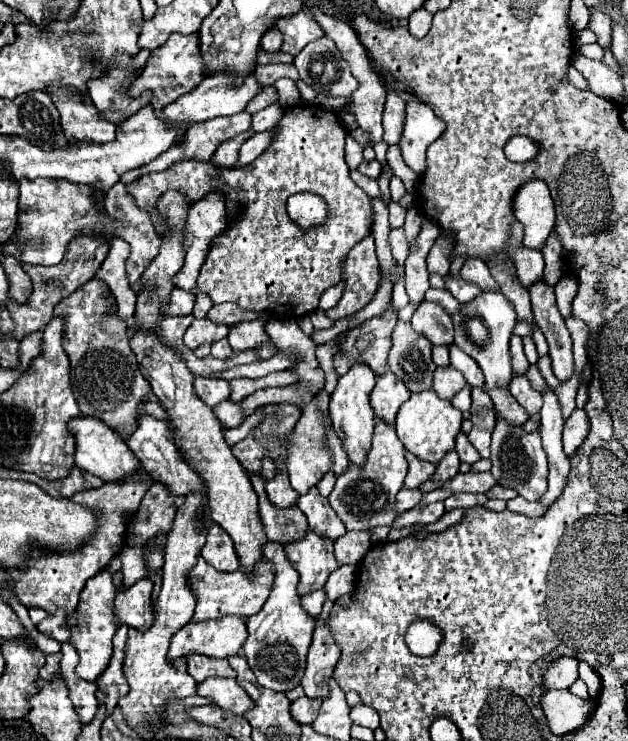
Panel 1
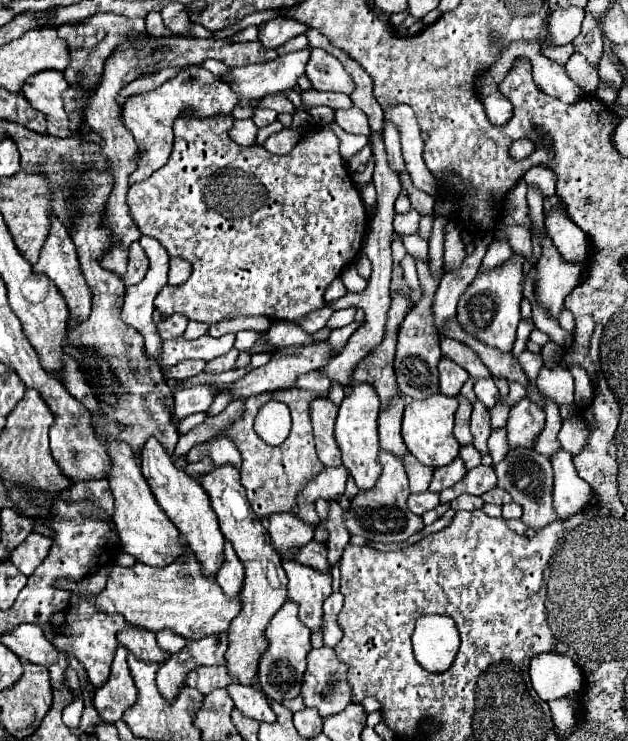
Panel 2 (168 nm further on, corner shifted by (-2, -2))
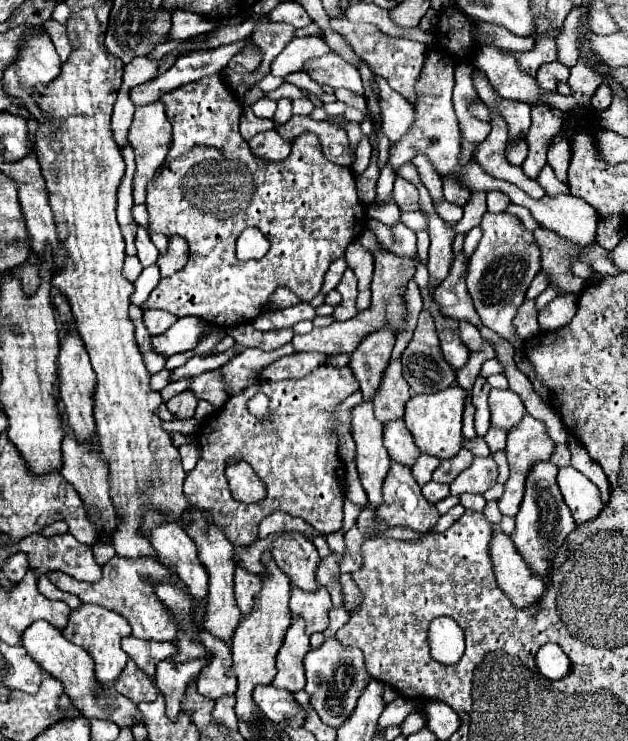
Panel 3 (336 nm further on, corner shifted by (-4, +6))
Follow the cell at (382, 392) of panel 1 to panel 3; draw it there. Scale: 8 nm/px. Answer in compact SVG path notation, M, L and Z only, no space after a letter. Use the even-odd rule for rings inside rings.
M395 420L393 424L387 424L383 438L385 438L385 448L391 456L391 460L395 460L407 468L411 468L417 462L421 452L415 446L411 432L407 430L403 420Z

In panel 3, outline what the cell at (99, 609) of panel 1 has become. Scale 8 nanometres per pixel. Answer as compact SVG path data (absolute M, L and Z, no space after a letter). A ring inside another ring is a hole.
M83 604L79 610L73 610L69 616L69 624L63 630L63 636L85 648L95 662L95 676L101 684L109 684L113 680L117 680L117 676L123 672L129 656L121 650L121 638L131 634L131 626L123 616L117 616L115 612L109 612L101 606L91 606L91 604Z

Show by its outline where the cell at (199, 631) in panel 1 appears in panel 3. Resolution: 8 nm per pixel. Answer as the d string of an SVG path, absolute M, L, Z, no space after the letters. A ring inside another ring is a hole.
M199 658L199 660L191 660L189 664L157 664L157 676L155 676L155 684L161 690L165 704L167 704L167 718L169 720L177 720L179 716L179 704L181 704L181 696L187 688L187 684L201 672L203 666L207 666L211 658Z

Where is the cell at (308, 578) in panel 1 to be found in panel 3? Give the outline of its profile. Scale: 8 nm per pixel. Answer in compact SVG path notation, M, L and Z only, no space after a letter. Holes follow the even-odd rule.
M291 588L291 614L293 618L303 618L307 622L305 632L309 636L323 632L329 626L331 608L331 596L325 588L319 588L317 592L301 592L299 588Z

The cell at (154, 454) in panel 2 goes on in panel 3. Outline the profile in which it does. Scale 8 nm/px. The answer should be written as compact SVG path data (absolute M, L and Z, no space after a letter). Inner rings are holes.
M191 508L189 516L191 516L191 524L185 526L185 532L197 544L199 558L209 572L209 598L207 598L207 604L205 604L203 630L207 630L211 636L215 636L223 642L231 642L233 632L235 632L235 628L239 626L239 620L241 620L241 612L237 608L235 592L233 592L233 572L235 572L235 564L231 562L233 544L221 534L219 528L215 528L213 524L207 524L207 520L203 518L203 510Z

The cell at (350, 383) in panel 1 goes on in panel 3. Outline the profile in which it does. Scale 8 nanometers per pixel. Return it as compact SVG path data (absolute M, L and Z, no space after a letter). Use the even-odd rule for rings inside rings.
M363 402L361 406L353 408L351 428L357 446L355 462L357 462L359 478L367 492L369 504L377 508L383 502L381 486L391 468L391 460L383 446L383 424L375 420L371 402Z

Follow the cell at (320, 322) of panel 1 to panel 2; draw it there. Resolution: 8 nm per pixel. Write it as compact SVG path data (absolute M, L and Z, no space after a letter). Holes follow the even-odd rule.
M345 308L345 310L337 310L335 316L329 318L327 322L327 328L329 330L335 330L335 328L343 328L347 324L353 322L353 316L355 316L355 308Z

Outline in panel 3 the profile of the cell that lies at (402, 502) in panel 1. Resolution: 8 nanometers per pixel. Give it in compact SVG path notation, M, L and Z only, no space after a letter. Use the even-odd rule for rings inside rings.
M429 482L423 486L423 496L431 502L437 504L439 500L449 496L449 484L437 484L437 482Z

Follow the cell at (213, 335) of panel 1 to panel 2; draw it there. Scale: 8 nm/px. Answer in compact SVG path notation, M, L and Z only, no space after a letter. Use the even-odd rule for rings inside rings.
M203 334L203 338L195 340L177 336L163 344L163 362L165 366L175 366L183 360L213 360L215 356L229 352L233 348L233 342L235 334L225 334L219 338Z

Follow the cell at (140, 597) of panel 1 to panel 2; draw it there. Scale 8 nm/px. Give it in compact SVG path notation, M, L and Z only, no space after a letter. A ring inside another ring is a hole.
M127 624L117 640L131 652L135 652L135 657L145 662L165 662L167 660L167 652L163 652L157 642L155 642L155 634L151 630L145 628L137 628Z

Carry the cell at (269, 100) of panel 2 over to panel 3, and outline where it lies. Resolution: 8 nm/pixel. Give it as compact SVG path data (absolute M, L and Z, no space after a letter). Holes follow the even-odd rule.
M307 98L293 100L293 112L295 112L297 116L311 116L311 114L313 114L313 102L307 100Z

